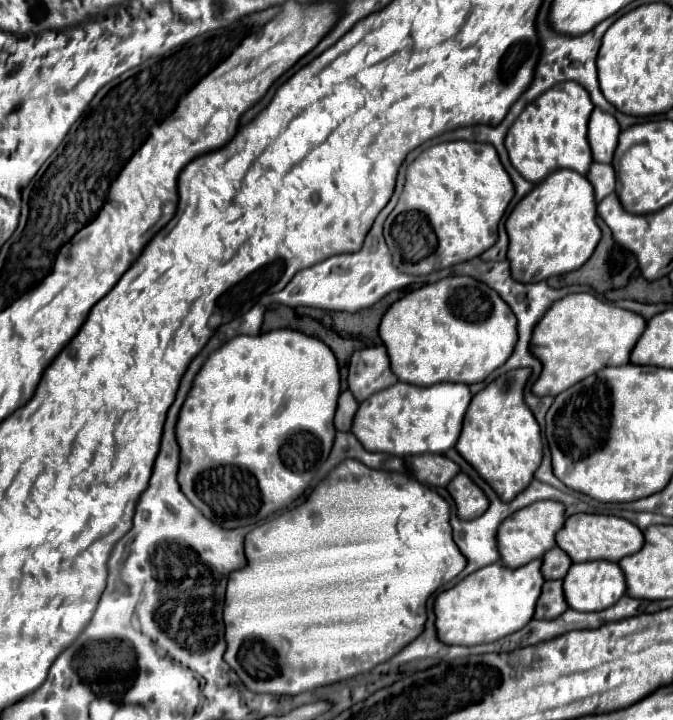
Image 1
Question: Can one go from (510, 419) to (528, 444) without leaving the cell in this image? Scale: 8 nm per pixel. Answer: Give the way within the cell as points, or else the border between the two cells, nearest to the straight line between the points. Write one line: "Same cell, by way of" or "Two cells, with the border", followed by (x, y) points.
Same cell, by way of (520, 434)

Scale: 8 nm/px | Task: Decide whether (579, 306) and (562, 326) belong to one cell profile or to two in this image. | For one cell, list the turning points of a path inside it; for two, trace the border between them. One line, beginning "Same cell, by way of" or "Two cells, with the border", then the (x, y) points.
Same cell, by way of (567, 313)

